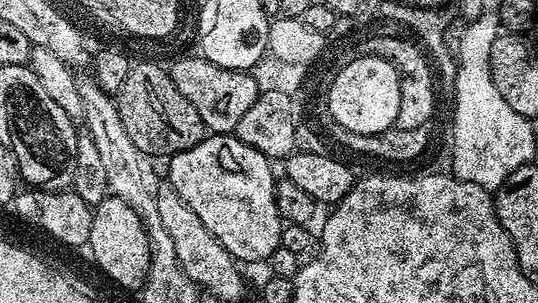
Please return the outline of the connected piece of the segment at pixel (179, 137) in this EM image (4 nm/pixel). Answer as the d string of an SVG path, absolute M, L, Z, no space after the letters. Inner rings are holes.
M139 67L119 89L117 103L125 133L140 154L148 152L151 156L170 158L197 146L204 138L201 114L197 114L193 102L189 102L189 98L185 98L185 94L173 86L170 72Z

